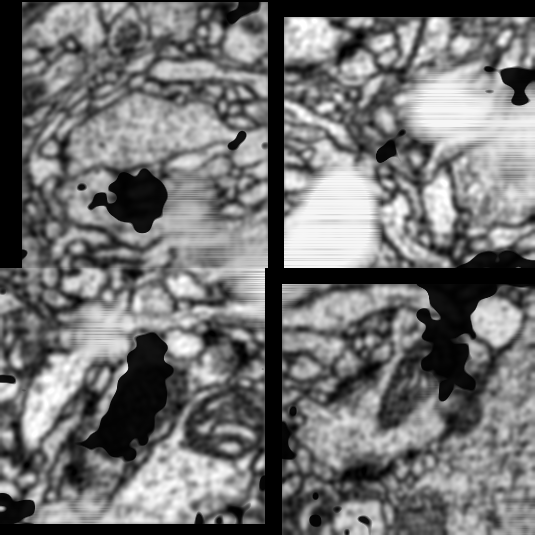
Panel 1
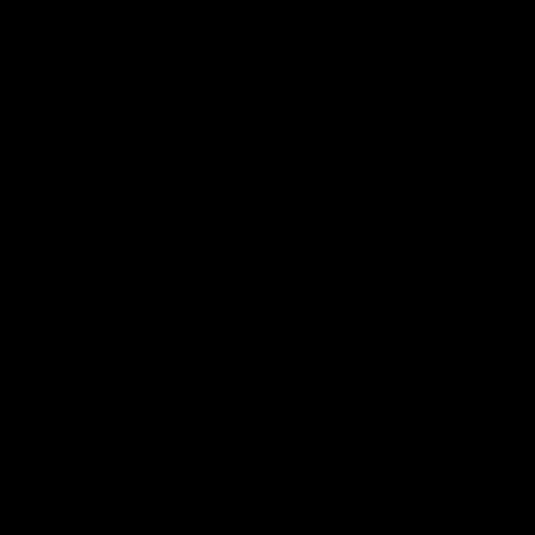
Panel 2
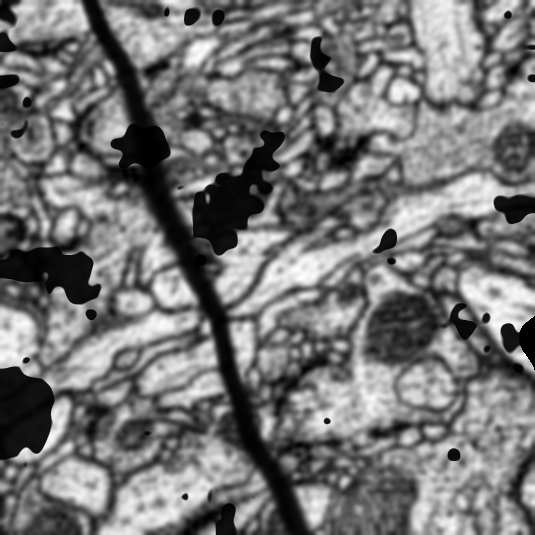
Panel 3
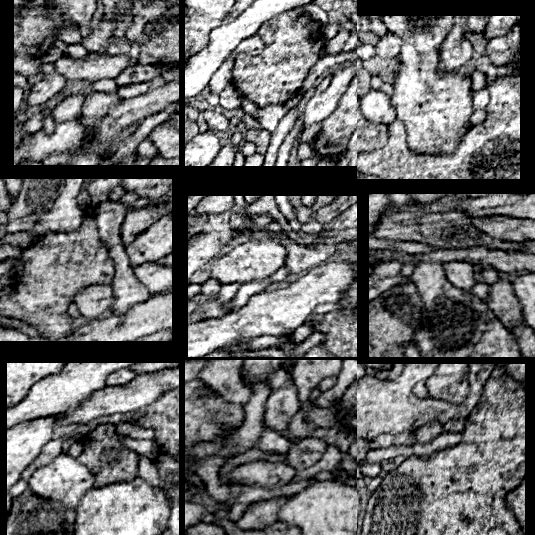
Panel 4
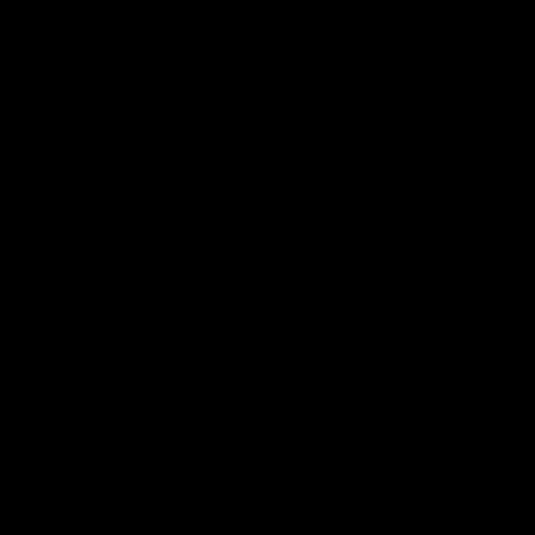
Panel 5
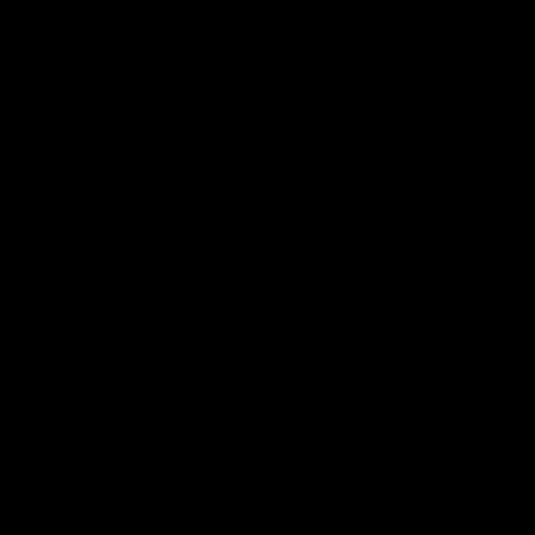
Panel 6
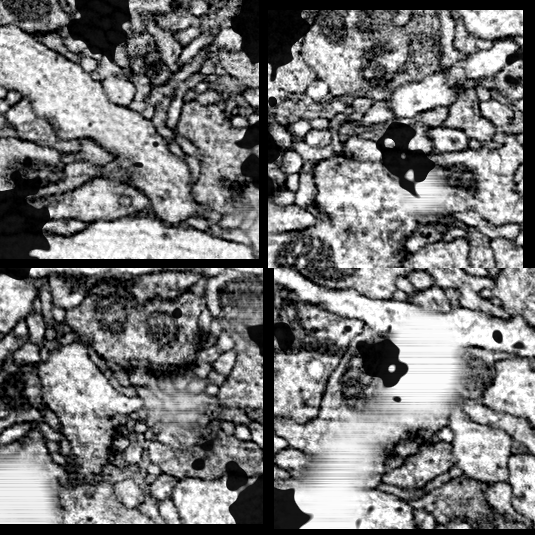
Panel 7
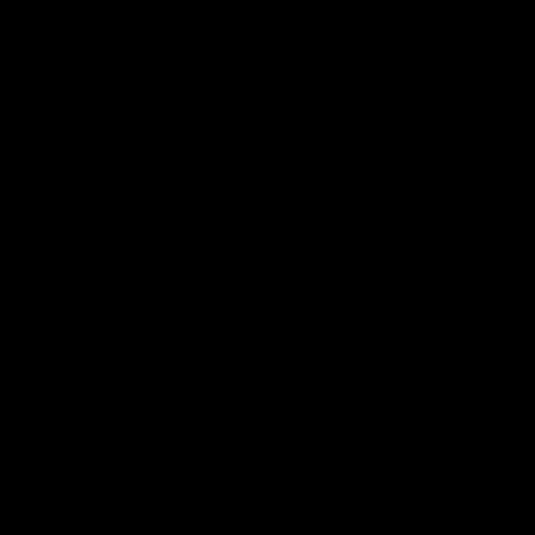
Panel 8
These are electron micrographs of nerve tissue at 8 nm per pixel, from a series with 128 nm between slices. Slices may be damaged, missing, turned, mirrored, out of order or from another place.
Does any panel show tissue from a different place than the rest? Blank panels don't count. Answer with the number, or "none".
none

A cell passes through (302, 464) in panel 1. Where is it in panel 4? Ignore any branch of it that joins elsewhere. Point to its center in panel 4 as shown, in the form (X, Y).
(222, 372)

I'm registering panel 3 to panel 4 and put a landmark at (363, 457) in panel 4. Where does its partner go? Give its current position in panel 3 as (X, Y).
(335, 456)

